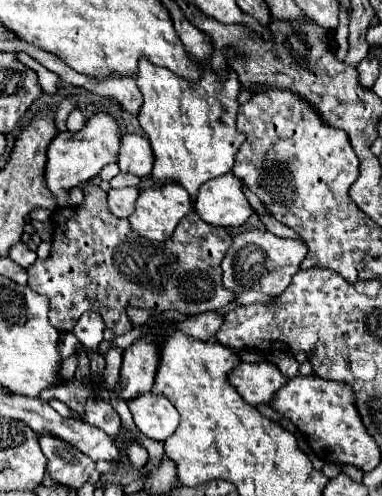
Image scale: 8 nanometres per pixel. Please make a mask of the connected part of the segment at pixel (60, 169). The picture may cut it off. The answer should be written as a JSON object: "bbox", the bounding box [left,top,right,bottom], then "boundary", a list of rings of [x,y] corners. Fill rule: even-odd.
{"bbox":[46,112,122,206],"boundary":[[[98,112],[90,116],[82,130],[78,132],[60,132],[52,144],[48,146],[48,162],[46,162],[46,184],[52,190],[58,206],[68,206],[70,188],[78,186],[100,174],[100,170],[118,160],[122,132],[118,128],[118,120],[108,112]]]}

